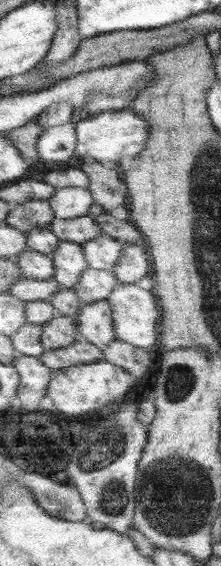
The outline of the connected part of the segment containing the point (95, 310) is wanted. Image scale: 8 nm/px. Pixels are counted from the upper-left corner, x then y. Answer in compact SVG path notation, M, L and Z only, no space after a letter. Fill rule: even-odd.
M108 300L83 307L78 318L82 338L103 349L104 352L119 339L112 303Z

